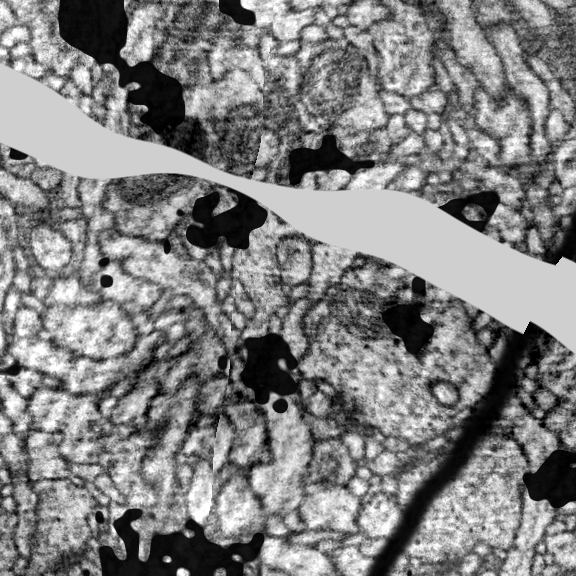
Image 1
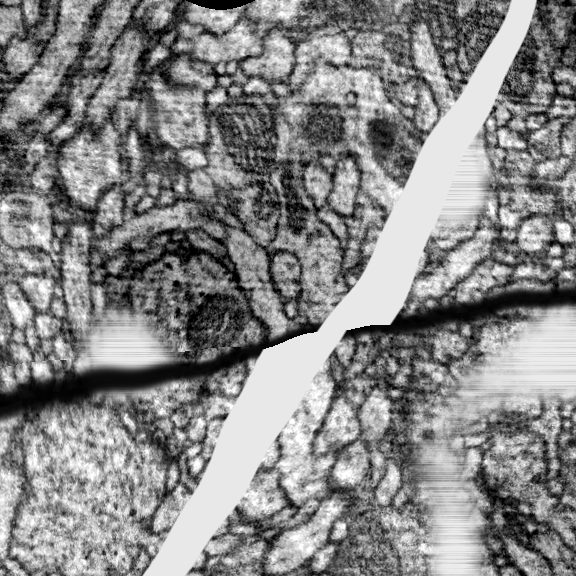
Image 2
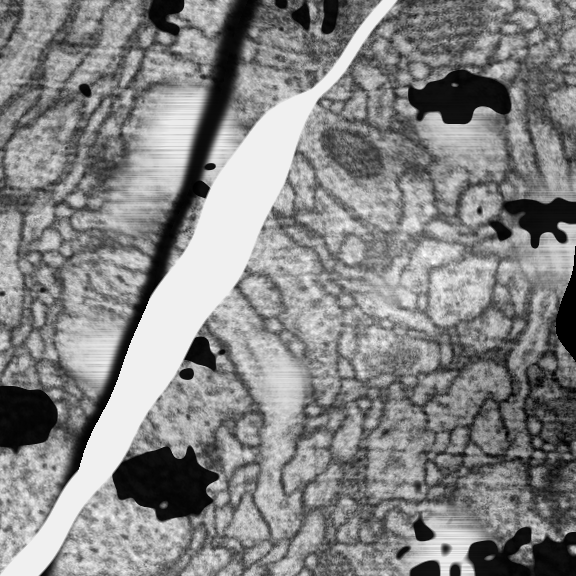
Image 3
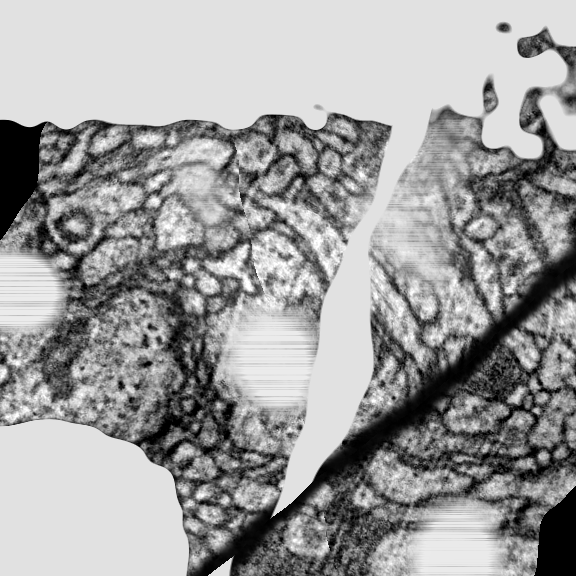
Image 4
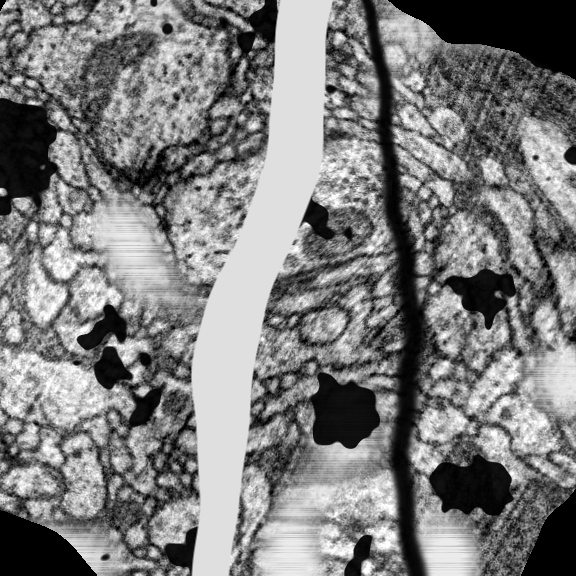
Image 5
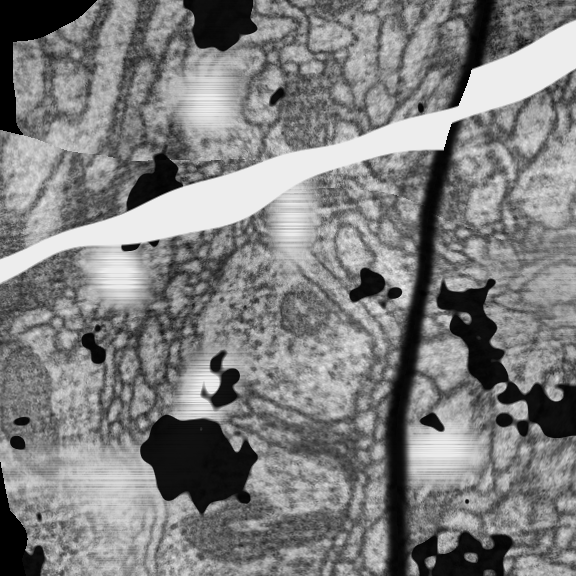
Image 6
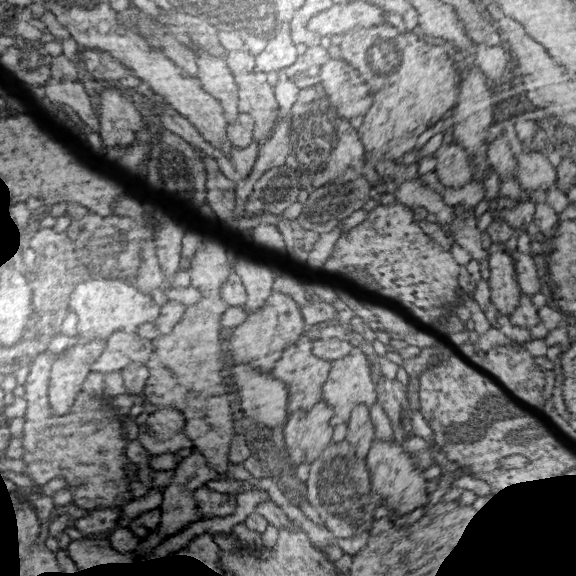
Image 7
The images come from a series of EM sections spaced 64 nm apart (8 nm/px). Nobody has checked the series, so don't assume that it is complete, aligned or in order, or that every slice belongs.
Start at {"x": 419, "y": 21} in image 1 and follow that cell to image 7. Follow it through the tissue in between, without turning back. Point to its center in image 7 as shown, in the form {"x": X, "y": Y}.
{"x": 342, "y": 83}

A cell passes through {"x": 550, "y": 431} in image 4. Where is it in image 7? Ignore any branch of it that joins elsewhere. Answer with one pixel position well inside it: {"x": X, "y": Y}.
{"x": 343, "y": 18}

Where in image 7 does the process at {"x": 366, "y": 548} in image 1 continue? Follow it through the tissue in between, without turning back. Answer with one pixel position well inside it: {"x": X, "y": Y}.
{"x": 359, "y": 427}

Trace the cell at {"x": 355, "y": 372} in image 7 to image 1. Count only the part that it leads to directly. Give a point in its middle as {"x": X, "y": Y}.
{"x": 333, "y": 507}

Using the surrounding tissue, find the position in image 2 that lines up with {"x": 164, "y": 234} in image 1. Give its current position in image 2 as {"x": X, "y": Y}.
{"x": 442, "y": 242}

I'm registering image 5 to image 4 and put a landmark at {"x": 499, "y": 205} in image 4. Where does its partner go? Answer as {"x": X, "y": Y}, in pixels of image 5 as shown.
{"x": 297, "y": 458}

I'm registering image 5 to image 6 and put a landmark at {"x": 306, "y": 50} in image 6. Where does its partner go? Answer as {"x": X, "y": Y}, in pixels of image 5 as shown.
{"x": 438, "y": 392}

